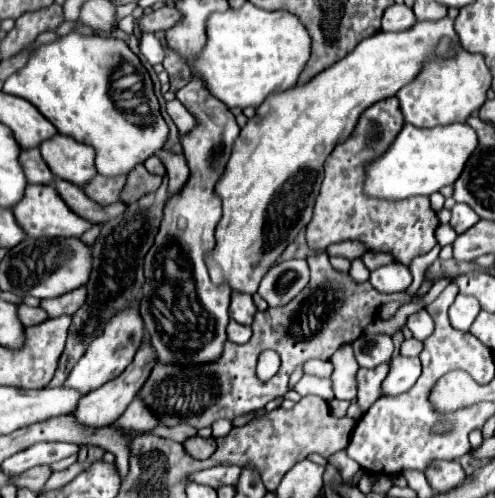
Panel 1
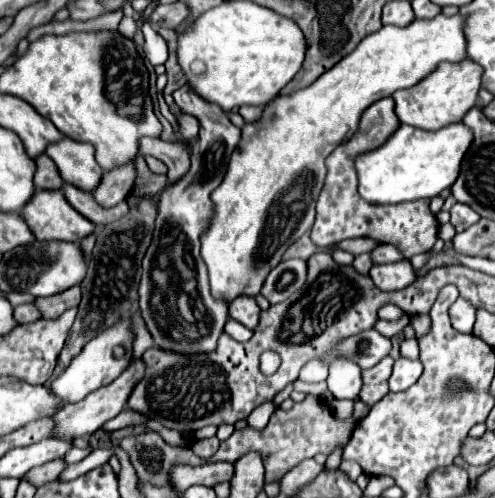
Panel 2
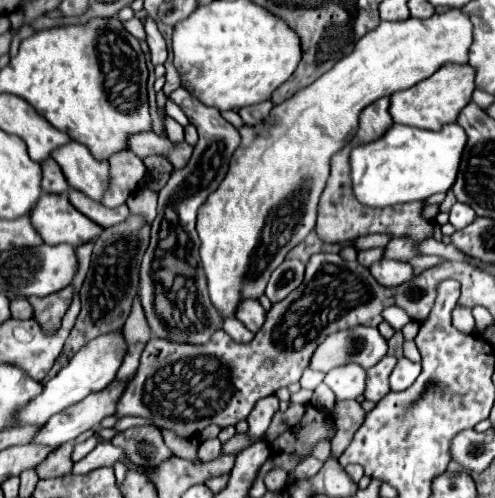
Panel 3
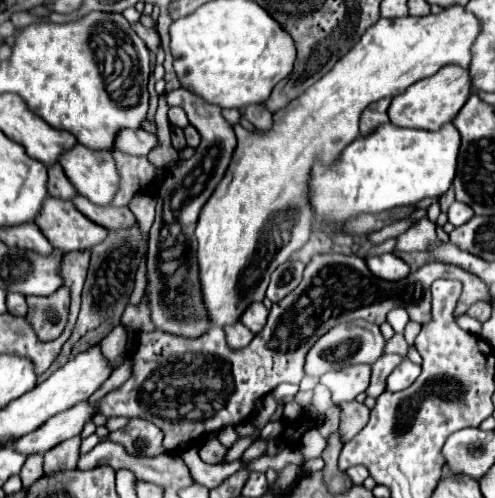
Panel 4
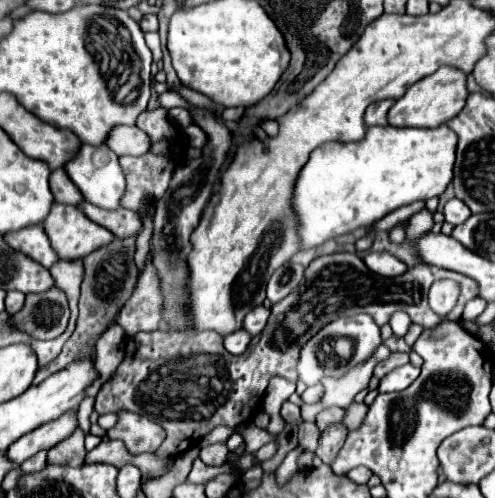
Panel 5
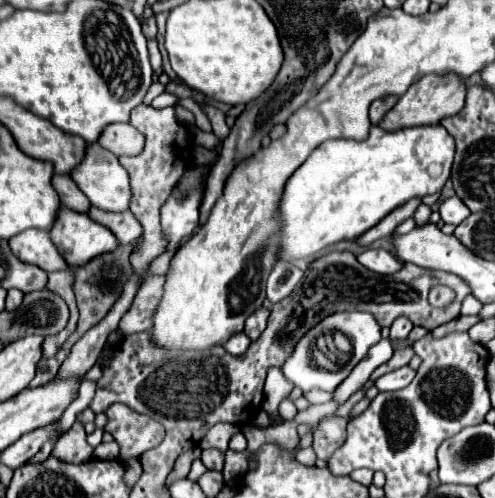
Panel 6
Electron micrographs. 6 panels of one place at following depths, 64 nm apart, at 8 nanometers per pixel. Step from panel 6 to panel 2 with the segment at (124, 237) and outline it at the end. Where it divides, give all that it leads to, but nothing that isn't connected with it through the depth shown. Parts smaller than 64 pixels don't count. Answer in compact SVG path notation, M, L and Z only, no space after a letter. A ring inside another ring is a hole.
M64 184L64 196L66 200L70 202L70 206L74 210L78 210L82 216L86 216L90 222L94 222L96 226L106 226L106 224L112 224L114 220L120 220L124 214L128 214L128 204L126 202L120 202L118 206L114 208L102 208L94 198L92 194L86 194L86 192L80 192L78 188L72 188L70 184Z

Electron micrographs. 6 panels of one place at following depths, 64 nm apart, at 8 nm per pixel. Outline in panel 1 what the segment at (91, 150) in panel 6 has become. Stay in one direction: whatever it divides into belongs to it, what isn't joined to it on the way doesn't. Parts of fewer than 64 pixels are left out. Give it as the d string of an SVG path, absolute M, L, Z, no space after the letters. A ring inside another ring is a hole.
M56 134L52 140L44 140L40 152L56 178L68 180L80 188L98 174L94 166L94 148L80 144L70 136Z

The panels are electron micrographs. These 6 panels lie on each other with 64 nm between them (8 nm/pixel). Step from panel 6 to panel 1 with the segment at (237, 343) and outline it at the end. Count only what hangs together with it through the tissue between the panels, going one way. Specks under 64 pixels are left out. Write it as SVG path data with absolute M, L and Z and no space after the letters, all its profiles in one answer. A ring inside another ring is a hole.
M230 320L228 324L228 338L236 344L246 344L246 340L250 340L252 336L252 330L250 326L244 326L244 324L238 324L236 320Z

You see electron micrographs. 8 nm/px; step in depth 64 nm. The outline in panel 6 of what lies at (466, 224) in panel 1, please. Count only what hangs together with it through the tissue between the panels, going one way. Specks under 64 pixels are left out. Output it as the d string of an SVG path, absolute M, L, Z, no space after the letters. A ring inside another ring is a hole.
M452 196L452 198L444 200L440 204L438 212L440 212L440 216L442 216L442 220L446 224L454 224L454 226L458 226L470 214L470 210L466 208L466 204L458 196Z

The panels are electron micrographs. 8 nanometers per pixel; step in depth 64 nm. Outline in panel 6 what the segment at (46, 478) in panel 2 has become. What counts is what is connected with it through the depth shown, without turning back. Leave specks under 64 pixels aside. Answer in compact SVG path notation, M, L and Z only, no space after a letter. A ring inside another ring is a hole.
M76 422L68 432L64 432L60 436L60 440L56 442L56 448L52 450L52 454L64 462L88 462L92 458L94 448L86 442L86 432L84 426L80 422Z

